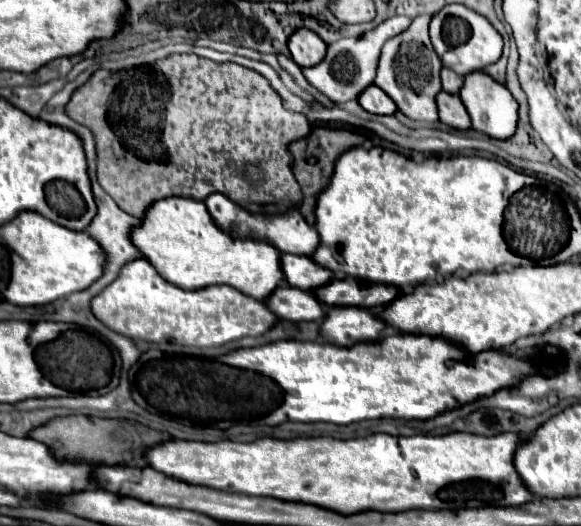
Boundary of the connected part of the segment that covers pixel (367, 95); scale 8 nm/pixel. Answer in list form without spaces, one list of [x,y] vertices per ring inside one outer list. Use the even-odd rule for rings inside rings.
[[[370,84],[370,88],[366,88],[358,102],[362,104],[364,110],[372,112],[372,114],[394,114],[396,112],[396,104],[390,96],[386,96],[384,90],[380,90],[376,84]]]

